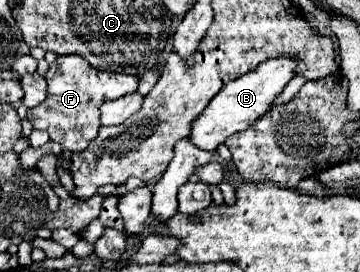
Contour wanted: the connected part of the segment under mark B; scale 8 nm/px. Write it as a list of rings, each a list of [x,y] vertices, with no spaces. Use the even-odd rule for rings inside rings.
[[[290,53],[280,55],[274,59],[266,59],[266,61],[258,63],[256,69],[228,81],[226,87],[222,87],[222,91],[218,91],[214,95],[214,99],[210,101],[206,111],[192,123],[190,139],[196,143],[196,147],[212,151],[218,145],[222,145],[226,141],[226,137],[250,127],[258,117],[262,117],[274,105],[276,97],[284,91],[284,87],[294,77],[298,63],[300,63],[300,59],[296,55],[290,55]]]

